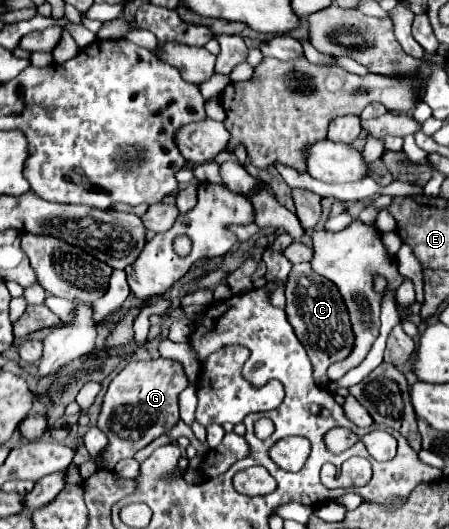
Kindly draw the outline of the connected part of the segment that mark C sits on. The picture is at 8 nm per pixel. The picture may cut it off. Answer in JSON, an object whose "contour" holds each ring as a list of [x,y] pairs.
{"contour":[[[309,262],[293,264],[289,272],[285,296],[287,296],[285,312],[289,324],[293,326],[297,338],[303,342],[307,356],[313,364],[313,380],[317,382],[317,386],[325,388],[329,364],[343,360],[353,350],[353,326],[349,322],[349,312],[345,310],[345,302],[337,286],[333,286],[333,282],[329,282],[327,278],[321,278],[309,266]]]}

